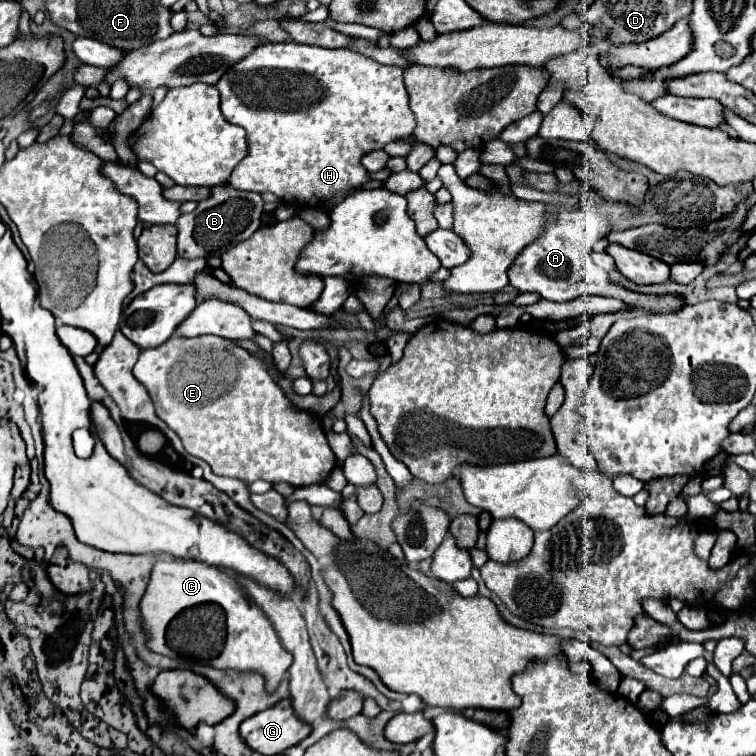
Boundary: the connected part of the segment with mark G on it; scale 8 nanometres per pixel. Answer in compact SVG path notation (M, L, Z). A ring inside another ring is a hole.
M283 699L279 705L245 719L239 733L253 751L277 755L287 751L291 745L301 743L311 733L311 725L301 723L301 717L293 713L291 701Z

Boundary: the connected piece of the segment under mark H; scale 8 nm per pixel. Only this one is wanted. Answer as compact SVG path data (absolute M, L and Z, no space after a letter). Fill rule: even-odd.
M291 41L291 43L267 43L267 45L261 45L257 51L253 51L249 57L245 57L243 61L239 61L237 65L233 65L219 79L217 89L221 93L223 117L229 123L235 123L235 125L239 125L247 131L247 157L231 173L229 185L233 189L243 189L243 191L257 191L257 193L271 191L277 197L281 197L283 203L297 205L297 207L319 207L319 205L325 205L325 203L331 203L333 207L339 205L349 193L355 193L361 185L365 185L371 179L369 171L361 165L361 157L371 153L371 151L383 149L391 141L413 135L413 129L417 125L417 121L413 117L413 111L409 109L409 97L407 97L407 89L403 85L403 69L393 67L393 65L381 65L381 63L377 63L373 59L367 59L365 55L361 55L357 51L351 51L351 49L309 47L309 45L301 45L301 43L295 43L295 41Z

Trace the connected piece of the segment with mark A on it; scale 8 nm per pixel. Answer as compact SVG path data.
M595 197L595 205L585 205L579 211L563 211L559 213L557 221L547 227L547 231L527 245L515 263L509 269L509 281L515 289L521 293L531 291L539 293L541 297L549 301L571 301L581 295L601 295L601 297L613 297L619 299L635 309L647 311L647 313L673 313L673 309L683 309L685 299L683 295L667 293L667 295L645 295L645 293L635 293L619 283L613 283L605 269L597 267L591 259L593 253L593 243L599 241L609 233L609 223L605 215L601 213L599 199Z

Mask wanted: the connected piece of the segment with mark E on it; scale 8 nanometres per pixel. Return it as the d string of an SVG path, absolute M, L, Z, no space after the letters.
M173 335L157 349L143 349L137 365L133 367L133 375L147 387L157 415L181 437L185 451L207 461L213 473L241 479L247 485L259 479L269 483L285 481L293 487L325 483L337 465L337 459L327 443L321 417L295 407L277 379L271 375L269 367L271 353L251 353L231 339L217 335Z

